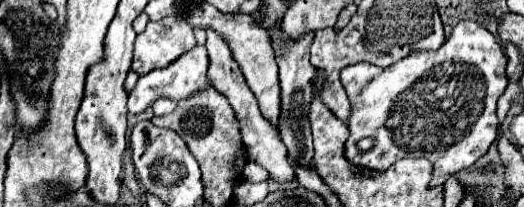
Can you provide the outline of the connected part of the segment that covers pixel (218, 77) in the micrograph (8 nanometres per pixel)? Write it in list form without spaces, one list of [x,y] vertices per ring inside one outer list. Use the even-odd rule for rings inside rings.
[[[207,29],[207,51],[211,57],[211,67],[209,67],[209,77],[211,77],[211,85],[223,93],[227,97],[227,101],[231,103],[235,117],[239,117],[239,127],[241,127],[241,137],[243,137],[243,145],[249,151],[249,157],[259,163],[261,167],[265,167],[269,171],[269,175],[279,181],[279,183],[287,183],[295,179],[295,169],[287,159],[287,149],[283,145],[283,141],[279,139],[279,133],[275,133],[275,127],[261,115],[259,105],[255,101],[255,95],[251,93],[251,89],[247,87],[247,81],[239,69],[239,65],[231,59],[229,47],[227,43],[211,29]]]

